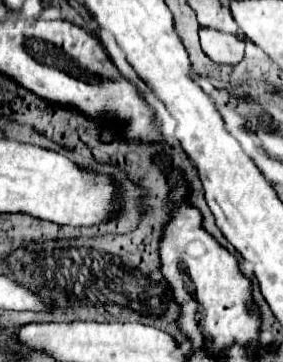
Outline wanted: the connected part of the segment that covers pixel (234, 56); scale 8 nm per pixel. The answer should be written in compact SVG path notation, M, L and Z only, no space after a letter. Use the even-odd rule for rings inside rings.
M202 28L200 44L202 44L204 54L216 64L236 66L244 60L244 42L238 40L236 36L210 30L210 28Z

